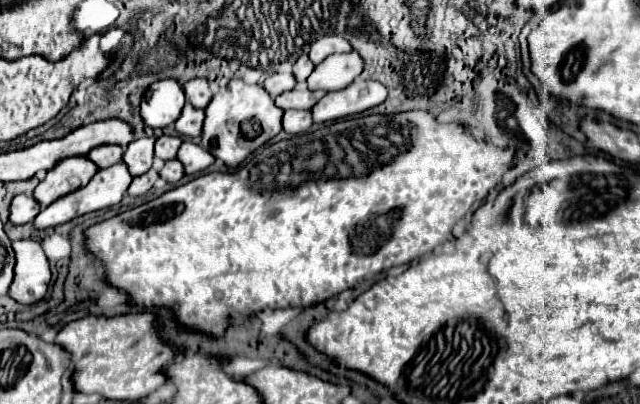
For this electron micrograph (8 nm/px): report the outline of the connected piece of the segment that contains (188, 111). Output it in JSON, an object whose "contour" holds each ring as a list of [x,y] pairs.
{"contour":[[[185,103],[183,111],[181,111],[181,117],[175,121],[175,129],[179,131],[179,135],[195,139],[195,137],[201,135],[203,119],[205,119],[203,109],[195,109],[195,107],[191,107],[191,103]]]}

